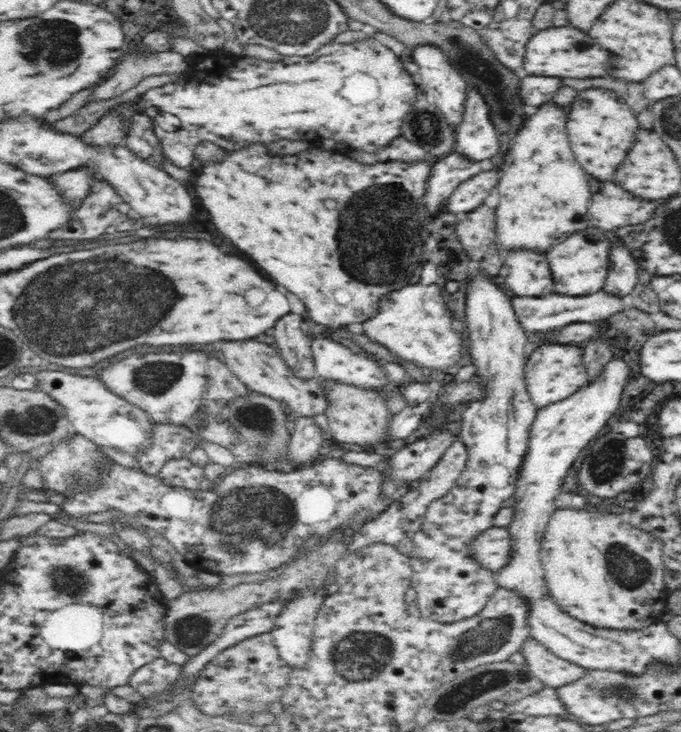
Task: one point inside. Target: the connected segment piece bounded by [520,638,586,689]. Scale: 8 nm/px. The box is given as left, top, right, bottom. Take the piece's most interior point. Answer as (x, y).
(553, 671)

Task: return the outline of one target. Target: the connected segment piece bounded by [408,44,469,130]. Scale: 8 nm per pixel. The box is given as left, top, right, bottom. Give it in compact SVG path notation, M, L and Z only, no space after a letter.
M424 44L422 48L417 48L415 51L408 53L412 61L418 65L420 80L416 80L416 84L428 94L428 100L440 110L449 125L455 130L456 126L462 122L464 102L466 102L469 84L462 78L462 75L449 61L449 58L443 53L441 48L432 44Z

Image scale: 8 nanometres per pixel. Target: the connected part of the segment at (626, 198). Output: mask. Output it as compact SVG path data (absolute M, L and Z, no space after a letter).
M604 182L600 192L592 196L588 216L592 226L602 230L616 230L628 224L640 224L652 218L654 210L662 202L646 202L632 194L626 194L612 182Z

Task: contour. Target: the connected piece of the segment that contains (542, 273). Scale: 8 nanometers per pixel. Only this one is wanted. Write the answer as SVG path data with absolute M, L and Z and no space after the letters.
M516 250L504 256L506 286L516 296L546 296L554 292L552 274L544 254Z

